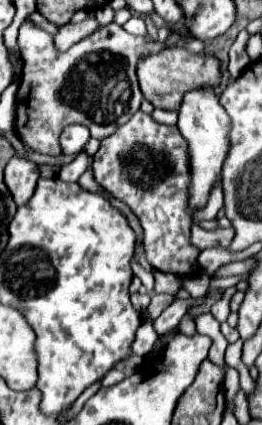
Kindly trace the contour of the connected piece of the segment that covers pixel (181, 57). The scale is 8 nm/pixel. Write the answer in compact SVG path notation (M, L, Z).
M165 47L159 53L151 53L145 59L139 59L137 77L141 85L141 93L153 107L159 109L179 109L185 91L197 87L215 87L221 79L219 61L213 55L197 55L183 47Z

